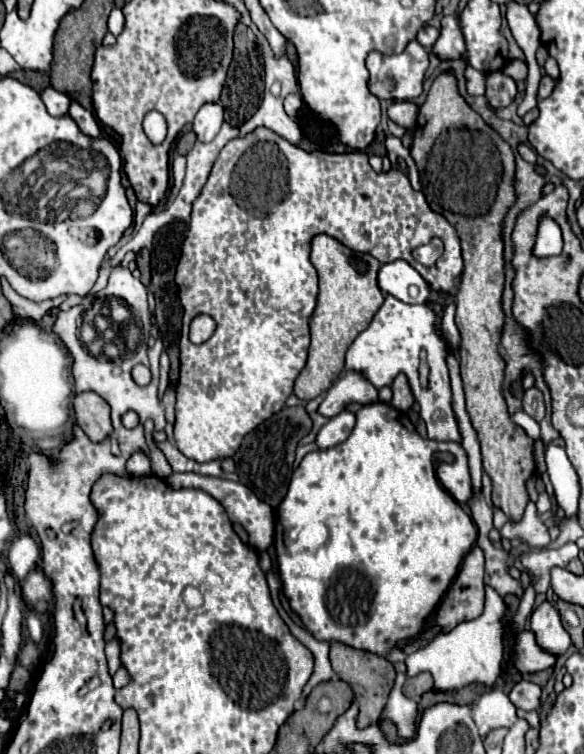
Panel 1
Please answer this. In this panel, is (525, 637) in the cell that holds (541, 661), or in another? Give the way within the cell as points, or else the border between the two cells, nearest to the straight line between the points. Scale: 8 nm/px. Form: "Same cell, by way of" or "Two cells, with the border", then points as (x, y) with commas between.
Same cell, by way of (531, 650)

